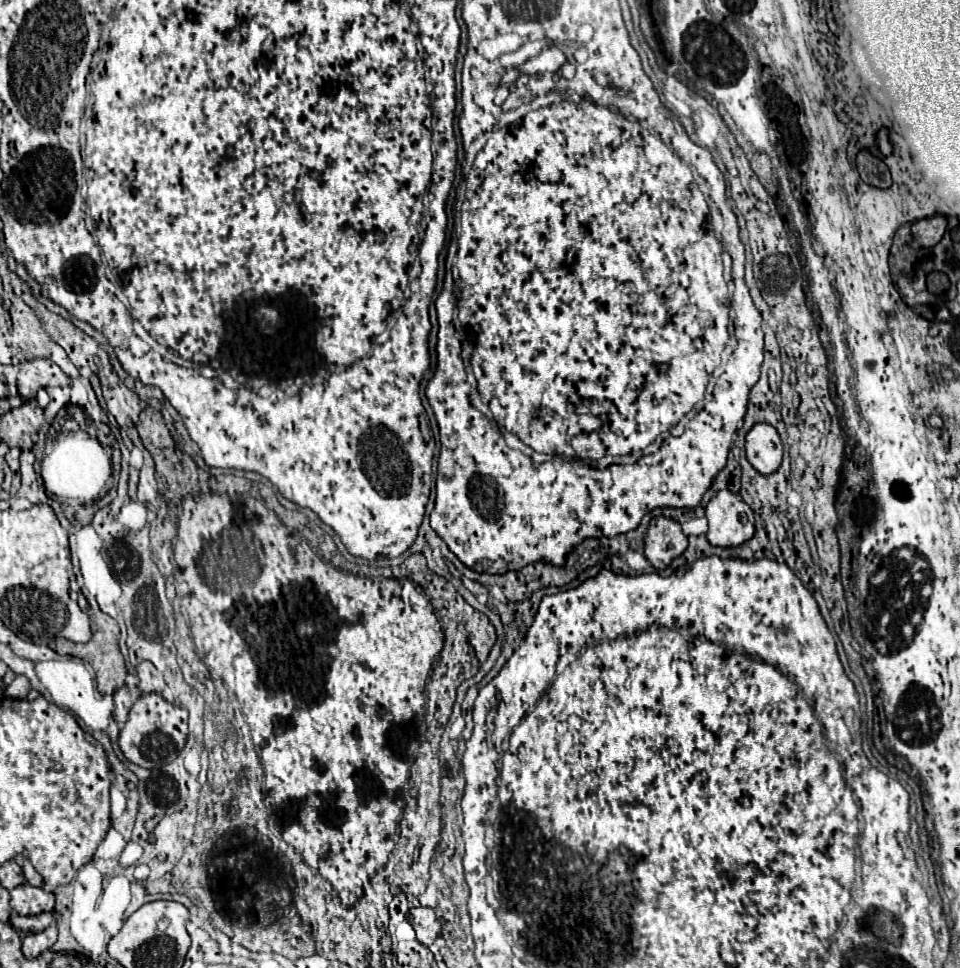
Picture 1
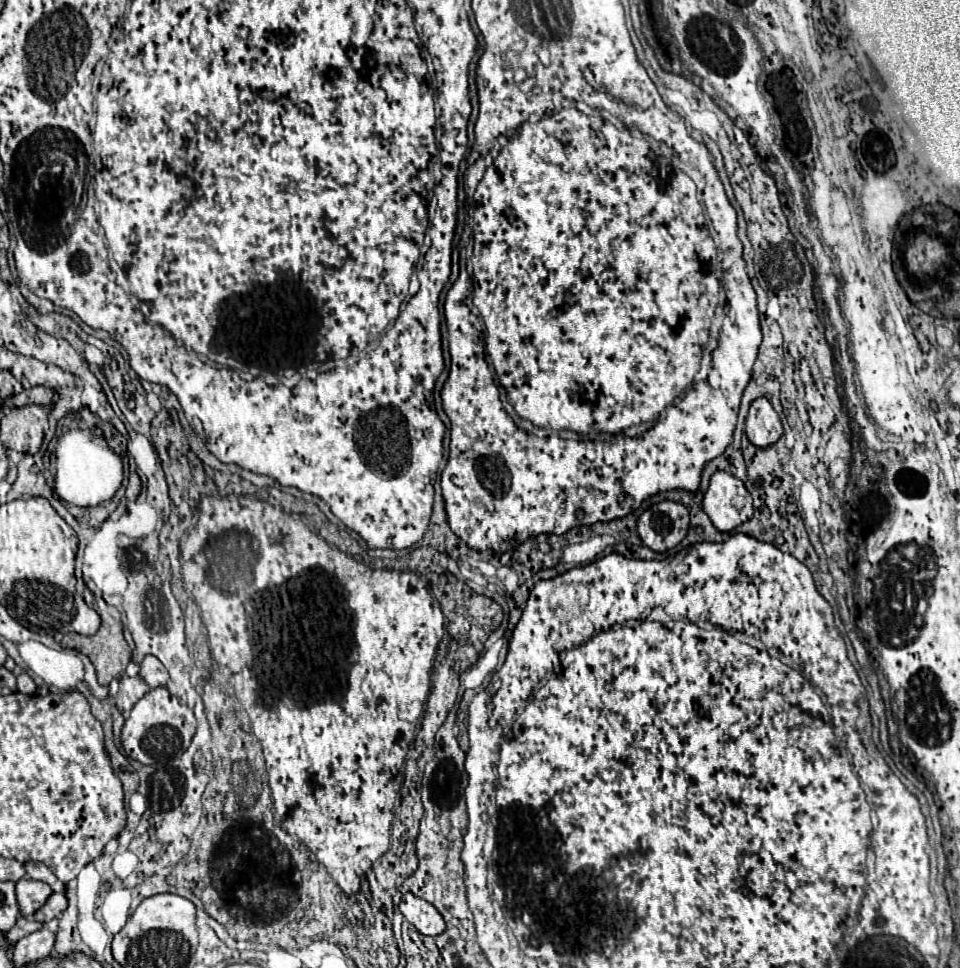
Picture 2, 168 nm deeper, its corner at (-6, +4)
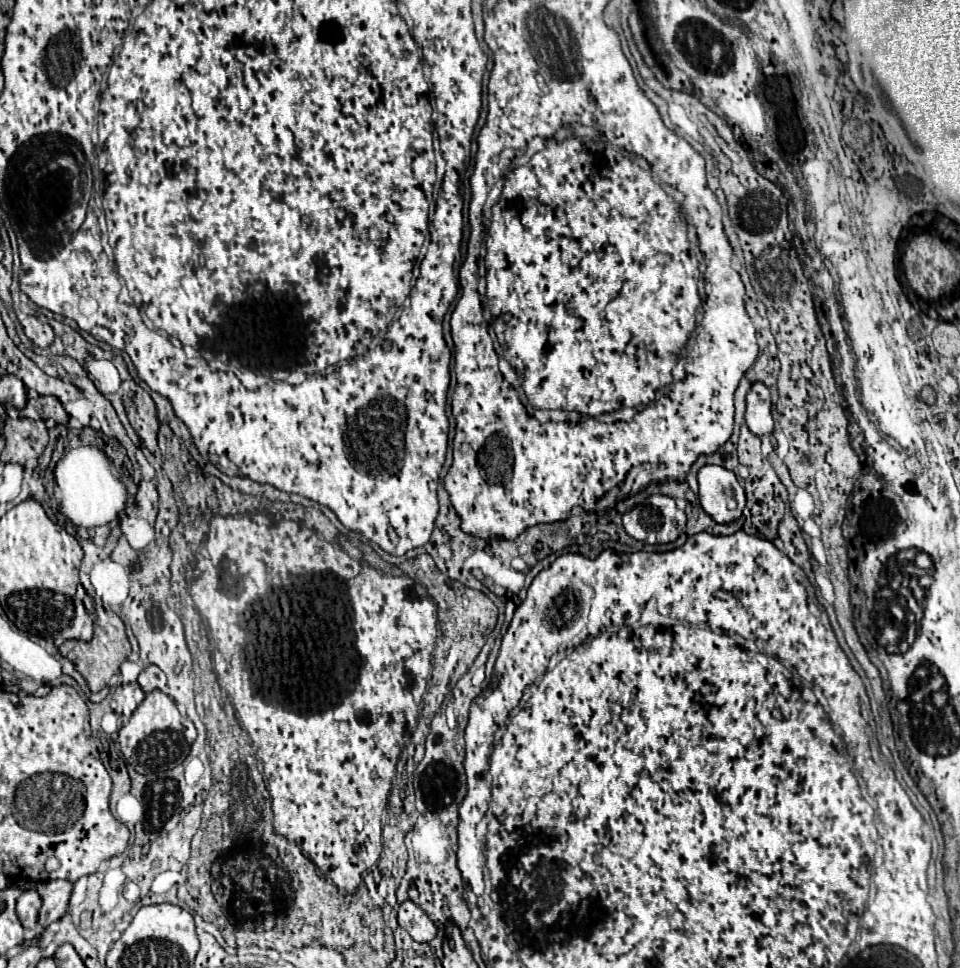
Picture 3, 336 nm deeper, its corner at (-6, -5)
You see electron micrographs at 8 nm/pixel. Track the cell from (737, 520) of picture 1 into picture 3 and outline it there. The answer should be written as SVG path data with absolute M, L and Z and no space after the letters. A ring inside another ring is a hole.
M704 466L698 472L700 504L716 524L730 524L742 516L746 494L734 472L722 466Z

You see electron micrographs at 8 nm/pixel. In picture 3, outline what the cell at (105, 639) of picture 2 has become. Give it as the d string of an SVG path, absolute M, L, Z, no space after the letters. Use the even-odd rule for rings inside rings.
M96 610L92 614L94 622L96 622L96 632L94 632L94 640L88 642L80 642L80 640L66 640L60 648L60 654L66 656L68 660L74 662L74 666L78 668L78 672L86 678L88 688L92 692L100 692L104 686L108 686L110 678L114 674L118 674L120 664L130 656L130 642L126 638L124 632L124 624L122 620L114 614L114 612L104 612L104 610Z

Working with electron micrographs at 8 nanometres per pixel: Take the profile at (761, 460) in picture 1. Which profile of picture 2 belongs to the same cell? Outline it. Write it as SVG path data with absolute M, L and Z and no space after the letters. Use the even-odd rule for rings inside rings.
M758 397L750 403L744 431L748 439L758 447L768 447L780 439L782 421L766 397Z

